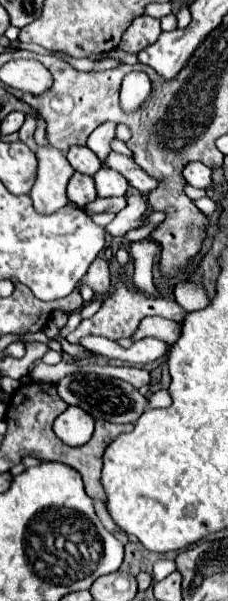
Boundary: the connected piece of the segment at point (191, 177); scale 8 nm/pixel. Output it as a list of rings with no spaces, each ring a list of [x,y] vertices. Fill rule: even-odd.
[[[188,163],[184,167],[184,179],[192,187],[206,189],[208,185],[212,185],[212,169],[206,167],[204,163]]]

